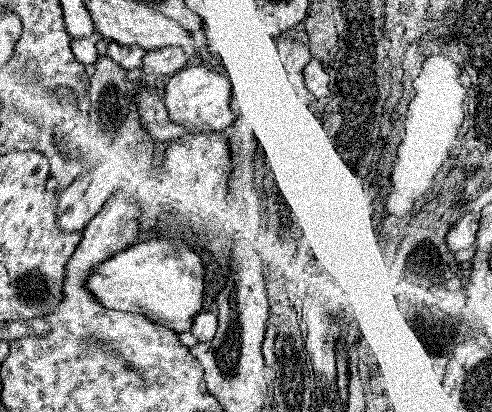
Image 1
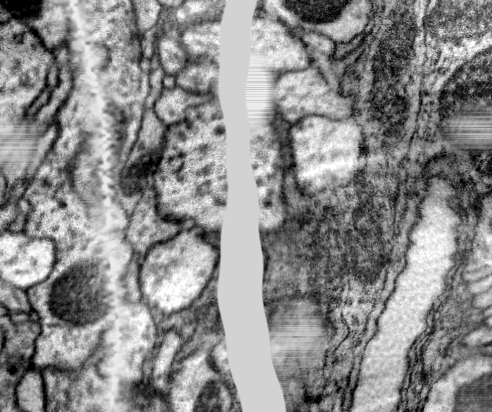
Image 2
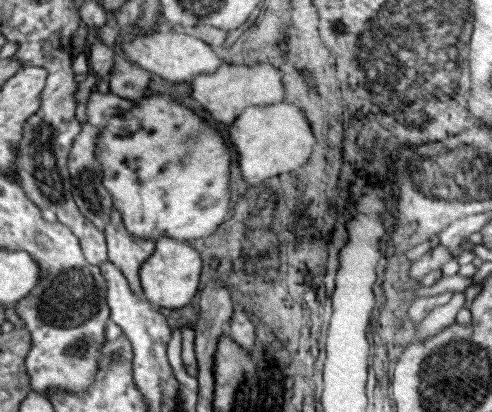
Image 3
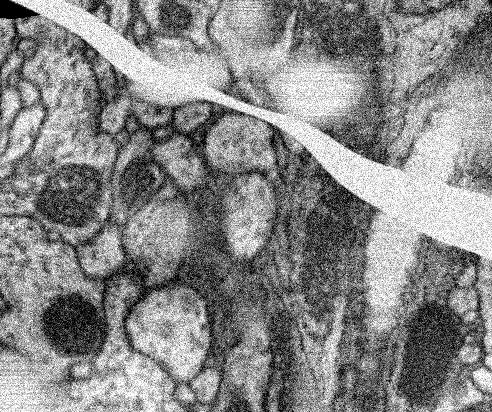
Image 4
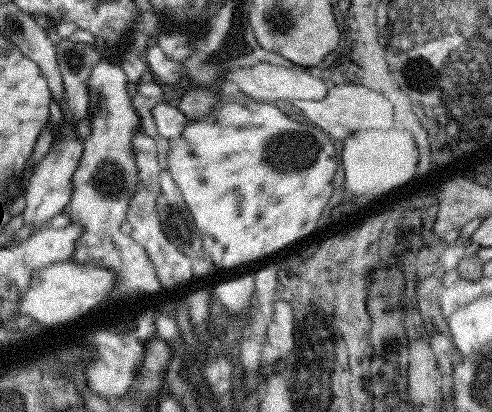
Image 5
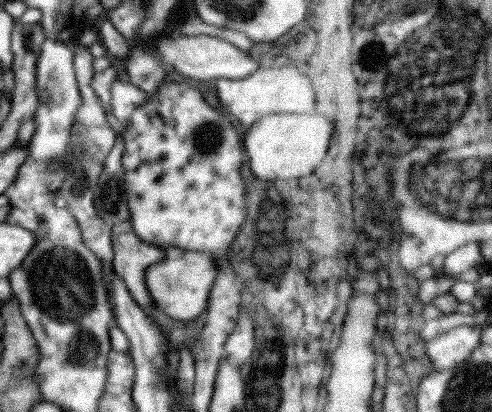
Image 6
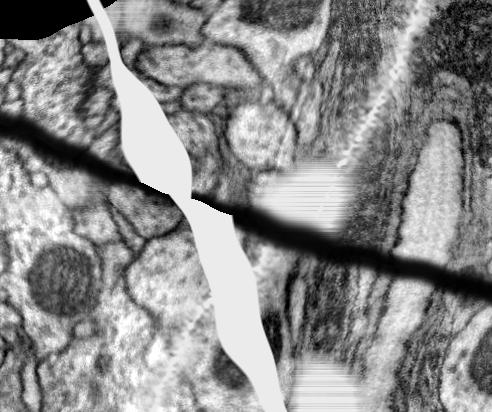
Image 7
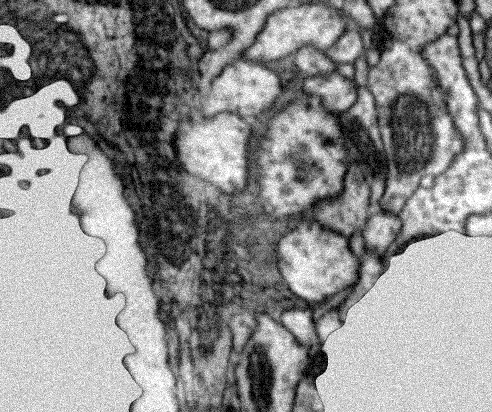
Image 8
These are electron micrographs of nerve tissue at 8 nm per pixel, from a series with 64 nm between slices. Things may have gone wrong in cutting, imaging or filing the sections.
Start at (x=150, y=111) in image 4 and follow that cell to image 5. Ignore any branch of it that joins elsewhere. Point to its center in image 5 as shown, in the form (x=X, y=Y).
(x=167, y=71)

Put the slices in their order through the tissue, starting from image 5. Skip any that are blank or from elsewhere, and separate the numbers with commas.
5, 6, 3, 2, 8, 7, 4, 1

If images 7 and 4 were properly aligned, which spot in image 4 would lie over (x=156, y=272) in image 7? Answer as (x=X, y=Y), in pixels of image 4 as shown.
(x=163, y=327)

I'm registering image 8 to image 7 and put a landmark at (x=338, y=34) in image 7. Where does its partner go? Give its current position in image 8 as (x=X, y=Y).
(x=181, y=17)

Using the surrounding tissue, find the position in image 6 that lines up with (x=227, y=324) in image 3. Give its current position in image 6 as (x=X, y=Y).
(x=230, y=336)

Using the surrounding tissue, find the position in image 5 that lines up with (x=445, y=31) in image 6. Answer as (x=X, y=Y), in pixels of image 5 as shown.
(x=486, y=49)

